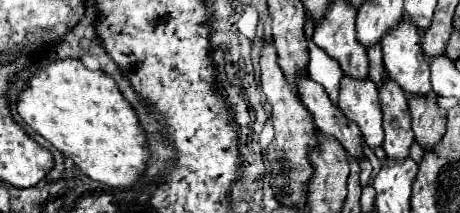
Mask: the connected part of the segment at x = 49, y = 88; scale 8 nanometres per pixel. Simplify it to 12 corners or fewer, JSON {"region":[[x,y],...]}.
{"region":[[78,59],[30,79],[18,113],[98,183],[146,173],[146,131]]}

